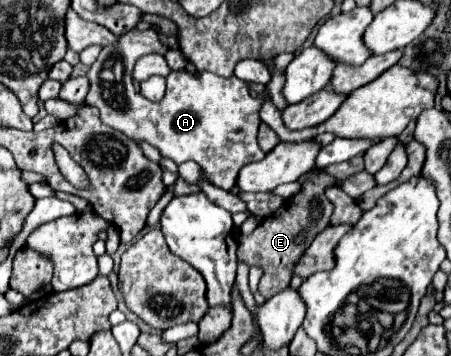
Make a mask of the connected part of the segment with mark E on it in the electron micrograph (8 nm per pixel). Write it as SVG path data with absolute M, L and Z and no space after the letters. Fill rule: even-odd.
M318 168L312 170L296 196L288 198L272 216L266 216L252 234L238 236L238 262L246 262L248 266L262 268L258 292L264 298L272 298L276 292L289 286L294 276L292 268L296 266L296 260L306 252L314 236L320 234L330 224L330 216L334 208L332 202L324 196L324 188L332 184L336 184L336 178L332 178L324 170Z

